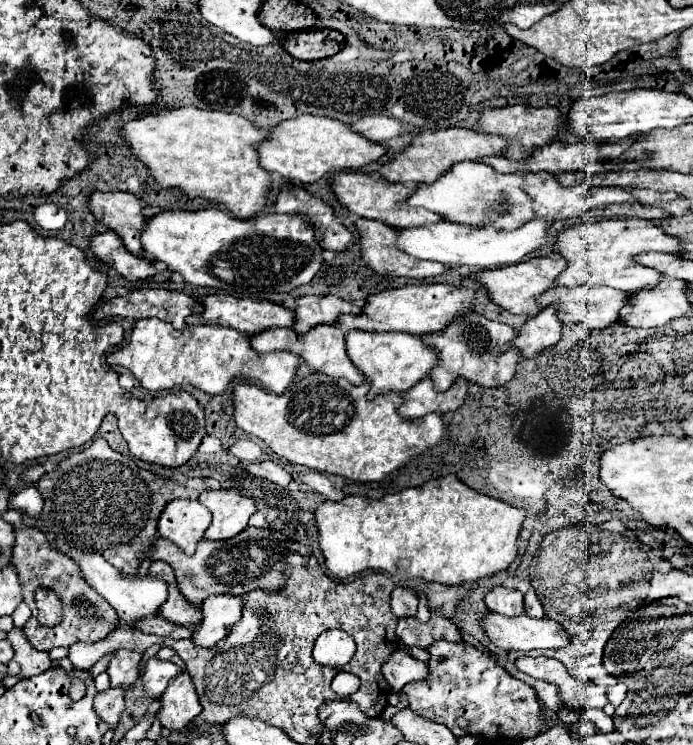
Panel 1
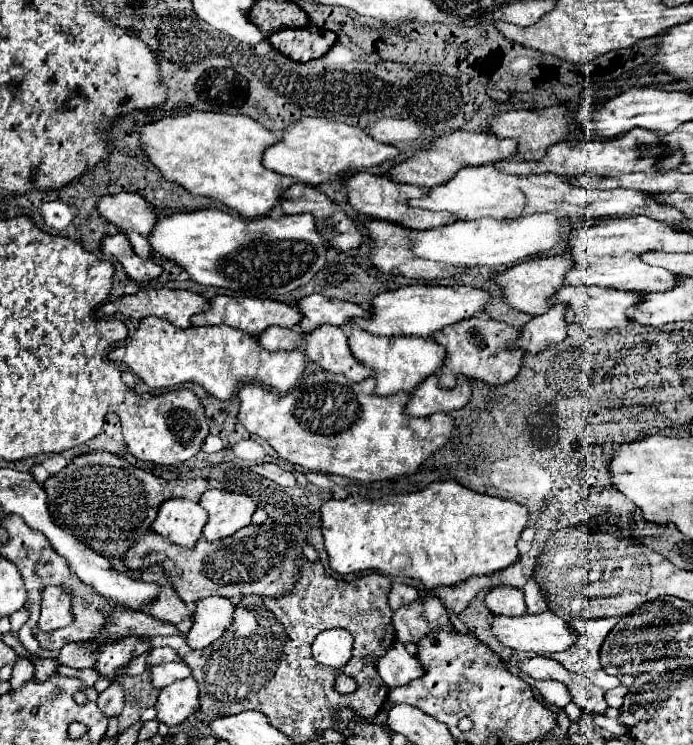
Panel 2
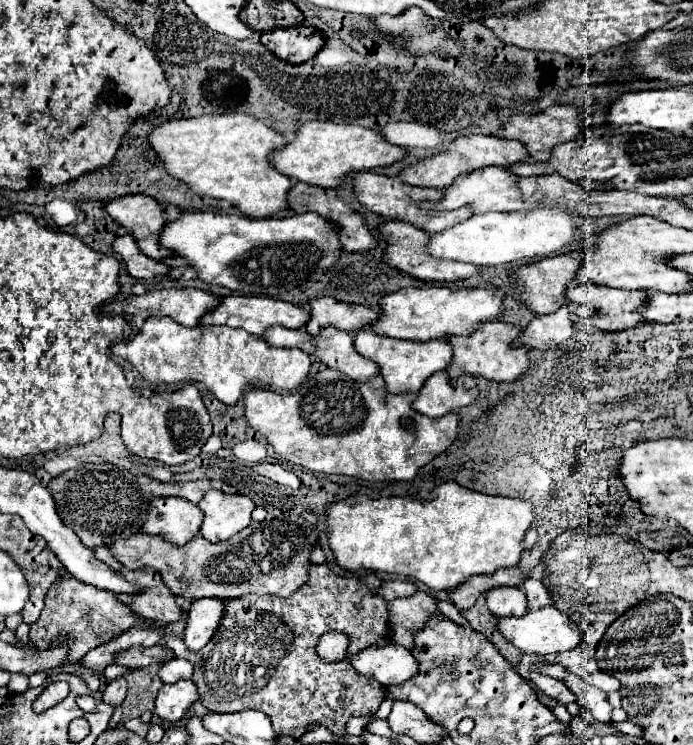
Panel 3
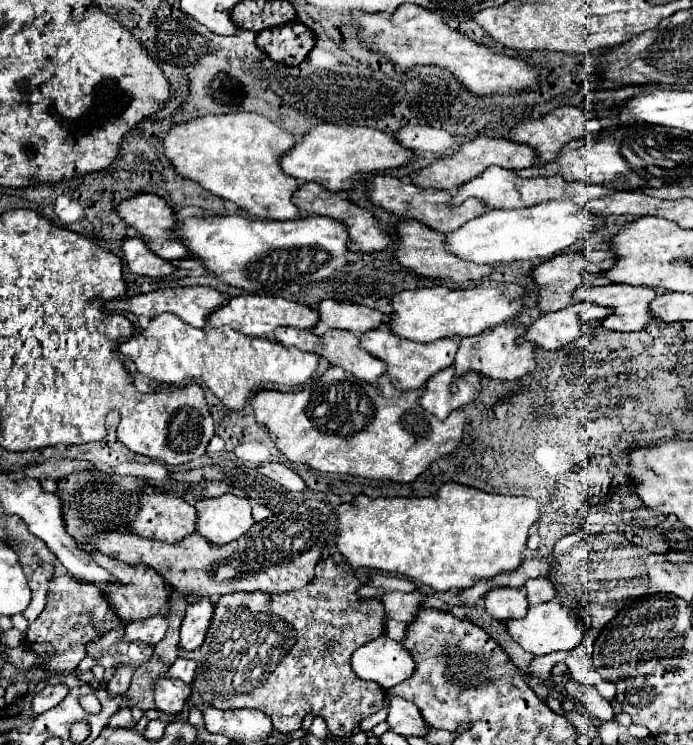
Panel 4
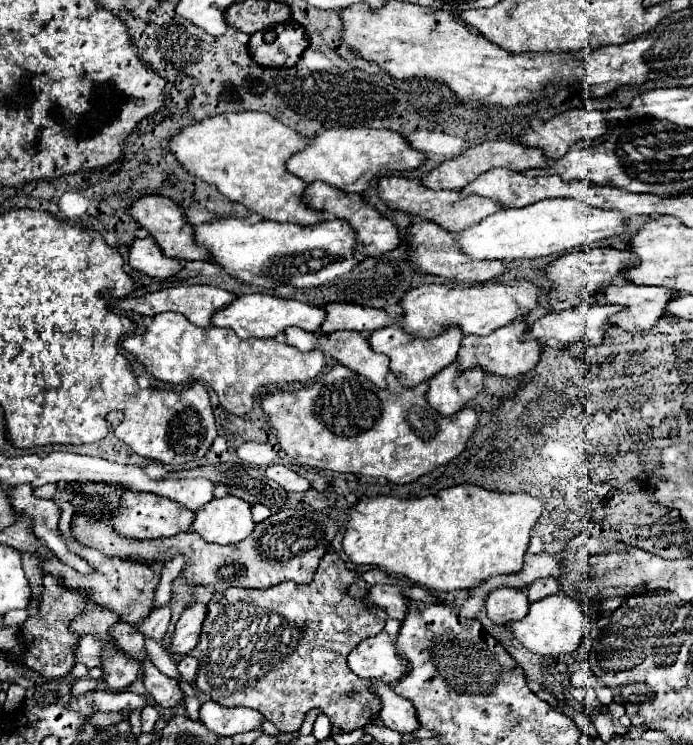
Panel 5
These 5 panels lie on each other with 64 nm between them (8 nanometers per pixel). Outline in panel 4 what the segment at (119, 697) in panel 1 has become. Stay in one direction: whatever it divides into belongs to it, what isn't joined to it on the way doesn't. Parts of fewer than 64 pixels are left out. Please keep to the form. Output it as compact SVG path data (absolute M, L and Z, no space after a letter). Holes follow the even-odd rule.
M120 666L118 672L112 676L112 680L106 686L108 696L122 696L122 694L126 694L132 674L134 674L134 666Z

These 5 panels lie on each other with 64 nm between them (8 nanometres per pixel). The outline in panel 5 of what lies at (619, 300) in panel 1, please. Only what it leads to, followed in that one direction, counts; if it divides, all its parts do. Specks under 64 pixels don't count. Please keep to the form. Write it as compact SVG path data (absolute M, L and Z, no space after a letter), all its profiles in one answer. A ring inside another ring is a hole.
M612 284L612 286L604 288L604 292L600 292L600 296L596 296L596 302L600 302L600 300L604 300L608 304L618 304L624 308L622 312L608 318L612 326L618 326L628 332L648 332L664 316L664 306L668 304L668 300L672 300L672 294L670 294L670 290L660 288L660 286L636 286L636 284L618 286L618 284Z

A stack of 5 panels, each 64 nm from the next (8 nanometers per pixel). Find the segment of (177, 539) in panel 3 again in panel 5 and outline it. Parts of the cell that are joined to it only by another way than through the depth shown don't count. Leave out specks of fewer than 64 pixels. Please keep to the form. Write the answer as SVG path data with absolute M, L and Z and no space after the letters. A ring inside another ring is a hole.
M124 492L120 510L110 518L114 530L126 538L170 538L182 532L188 532L194 522L194 512L188 512L182 504L176 504L176 500L168 500L150 492Z

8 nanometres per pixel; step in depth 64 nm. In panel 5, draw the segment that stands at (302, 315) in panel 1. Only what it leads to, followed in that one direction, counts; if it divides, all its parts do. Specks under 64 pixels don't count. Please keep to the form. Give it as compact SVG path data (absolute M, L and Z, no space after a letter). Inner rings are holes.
M330 302L324 306L326 320L320 326L322 334L336 332L336 330L356 330L356 332L372 332L390 324L396 324L396 320L378 308L366 308L350 302Z

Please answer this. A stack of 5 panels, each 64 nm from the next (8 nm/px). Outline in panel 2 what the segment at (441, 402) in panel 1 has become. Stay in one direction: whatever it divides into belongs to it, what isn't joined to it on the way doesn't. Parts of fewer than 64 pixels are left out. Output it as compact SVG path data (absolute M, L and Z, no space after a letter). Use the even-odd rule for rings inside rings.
M436 374L428 376L418 388L410 394L410 402L406 404L406 410L410 416L430 416L434 412L454 412L466 406L470 400L470 380L464 376L458 376L456 386L452 390L440 388Z

